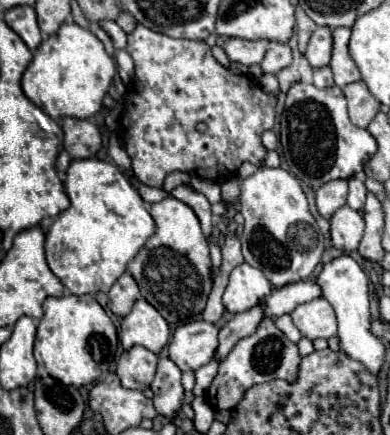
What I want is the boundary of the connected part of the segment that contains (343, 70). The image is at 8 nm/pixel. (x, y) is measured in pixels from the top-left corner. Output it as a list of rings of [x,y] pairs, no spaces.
[[[337,27],[333,31],[333,57],[331,57],[331,69],[335,75],[335,83],[339,87],[345,87],[349,83],[361,81],[361,73],[355,65],[355,61],[351,59],[347,45],[349,45],[349,37],[351,37],[351,29],[347,27]]]

